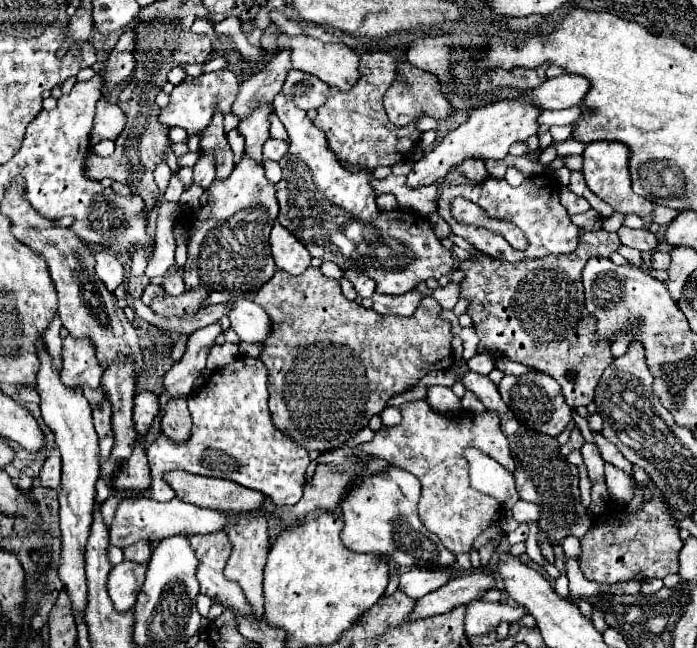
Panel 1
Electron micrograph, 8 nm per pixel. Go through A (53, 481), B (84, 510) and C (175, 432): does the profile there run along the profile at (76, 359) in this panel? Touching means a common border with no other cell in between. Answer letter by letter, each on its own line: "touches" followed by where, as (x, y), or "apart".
A: apart
B: touches (66, 385)
C: apart

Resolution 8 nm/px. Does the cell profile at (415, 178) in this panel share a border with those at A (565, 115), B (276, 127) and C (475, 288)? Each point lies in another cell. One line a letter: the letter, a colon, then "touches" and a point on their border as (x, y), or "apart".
A: touches (536, 118)
B: apart
C: apart

